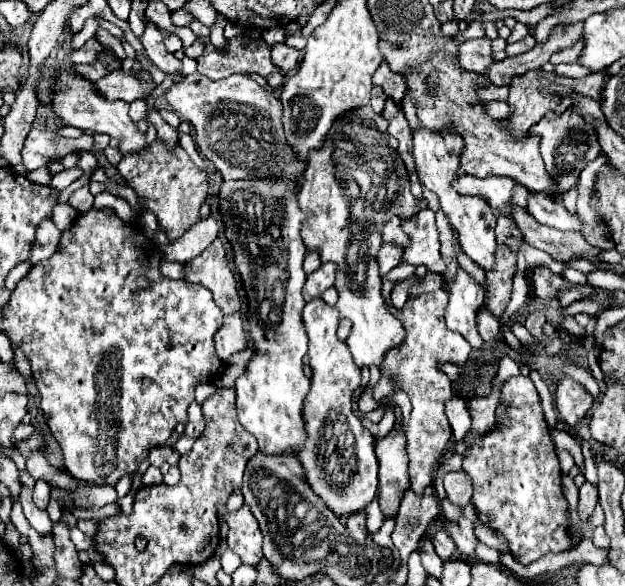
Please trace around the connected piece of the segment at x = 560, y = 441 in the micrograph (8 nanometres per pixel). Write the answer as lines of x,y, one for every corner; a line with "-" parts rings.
552,429
552,437
554,437
554,445
556,449
568,449
574,459
576,459
576,465
584,471
586,465
584,465
584,455
582,455
582,445
568,433
568,431
558,431
558,429

